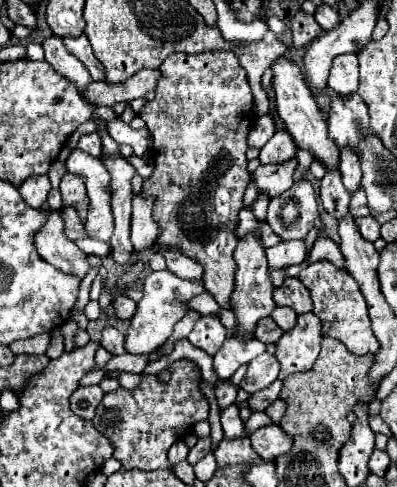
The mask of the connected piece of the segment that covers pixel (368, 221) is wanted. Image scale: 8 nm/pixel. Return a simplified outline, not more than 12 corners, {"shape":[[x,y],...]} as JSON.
{"shape":[[373,216],[353,218],[359,234],[365,240],[375,242],[379,234],[379,224]]}

